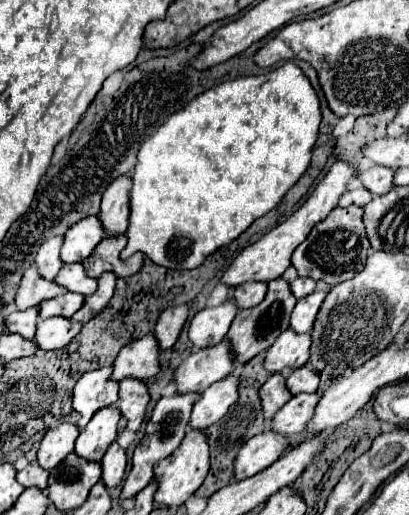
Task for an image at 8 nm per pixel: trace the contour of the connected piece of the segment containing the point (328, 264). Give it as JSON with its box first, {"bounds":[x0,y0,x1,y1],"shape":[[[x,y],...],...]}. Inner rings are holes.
{"bounds":[293,205,373,285],"shape":[[[349,205],[349,207],[335,207],[323,221],[319,221],[309,237],[293,251],[293,267],[297,269],[297,273],[301,277],[313,277],[313,279],[321,279],[329,285],[337,285],[341,281],[353,279],[353,275],[357,275],[365,263],[369,253],[373,253],[365,225],[363,225],[363,209],[357,205]]]}

